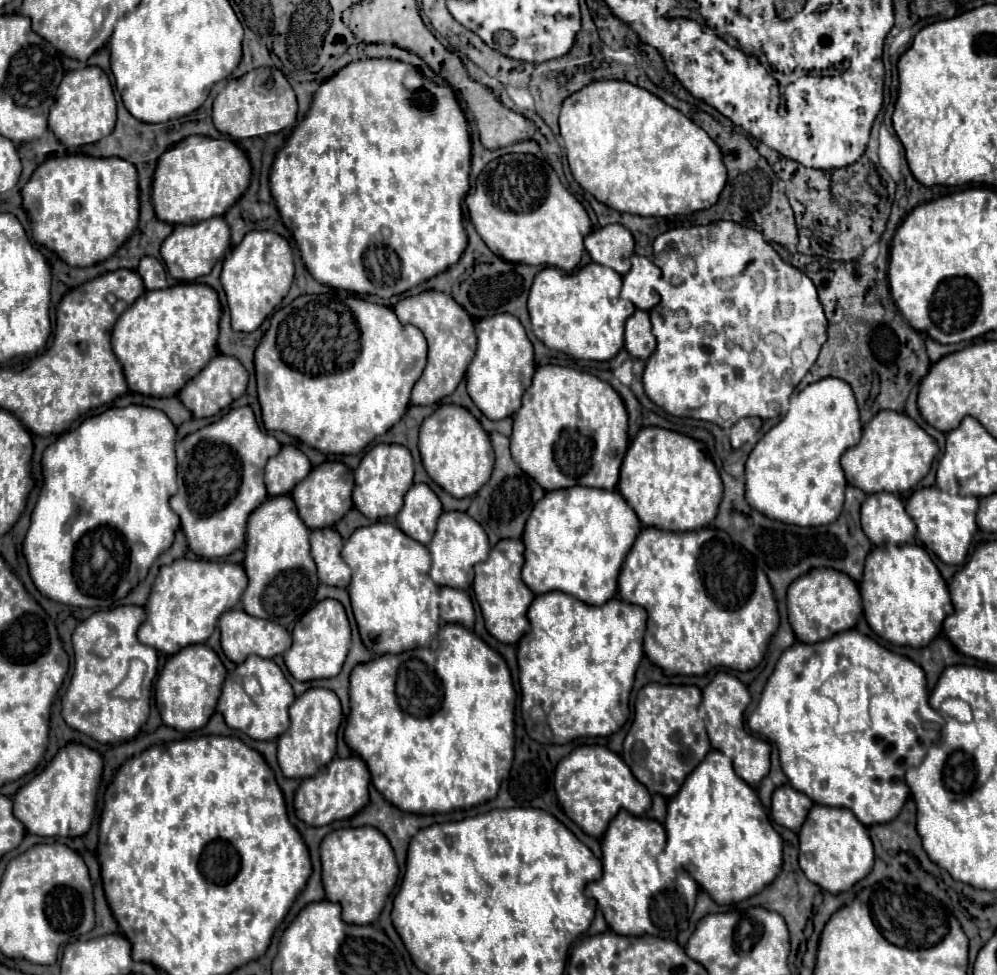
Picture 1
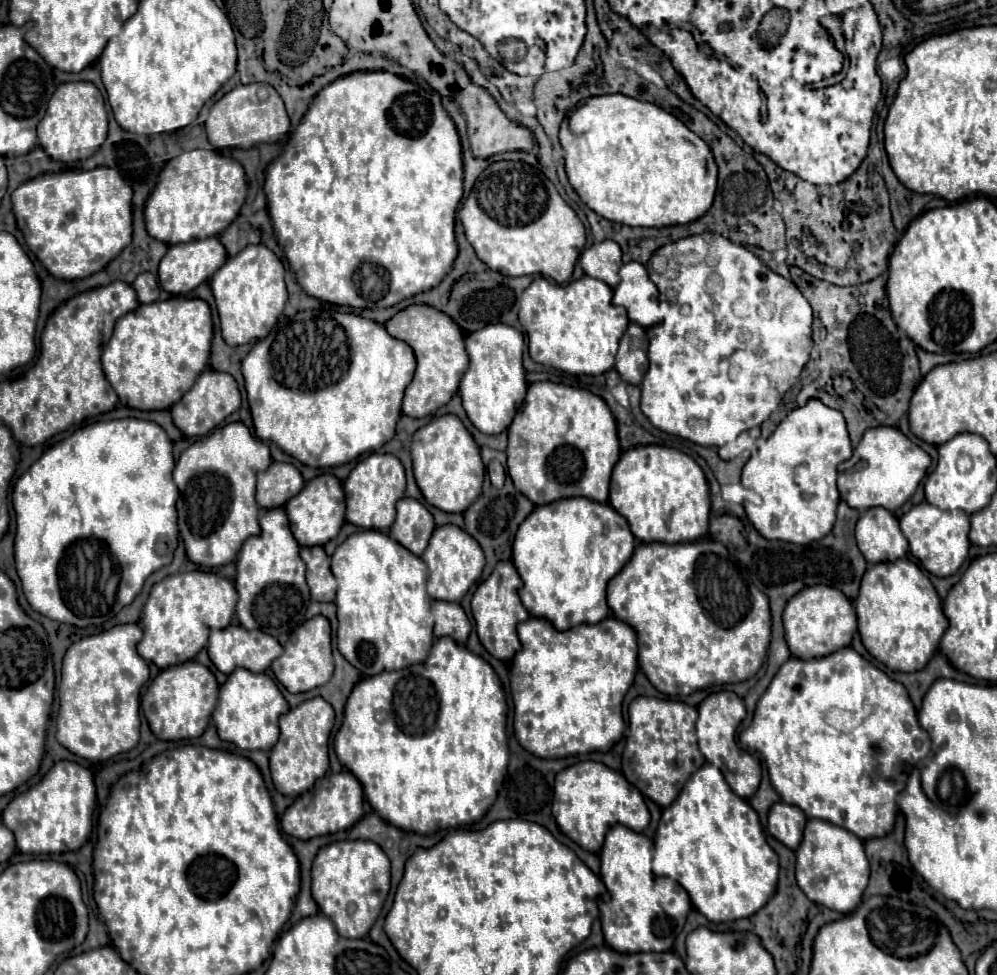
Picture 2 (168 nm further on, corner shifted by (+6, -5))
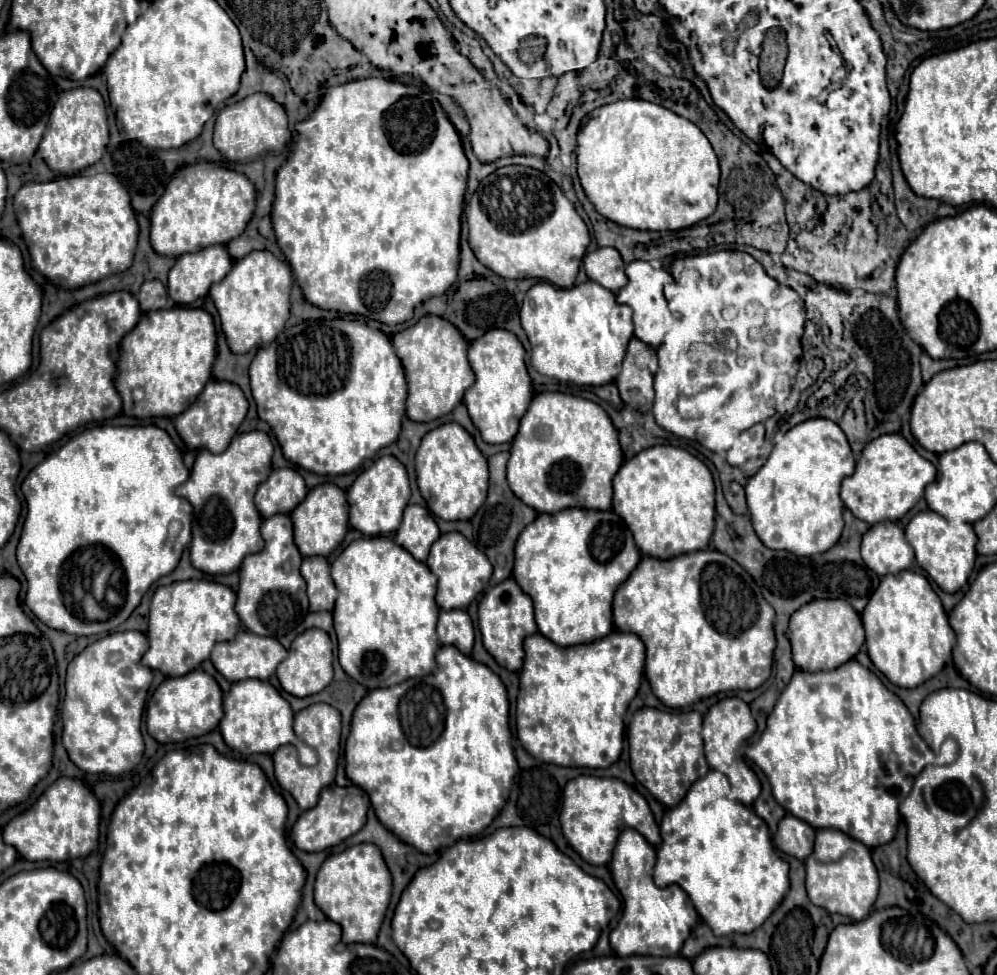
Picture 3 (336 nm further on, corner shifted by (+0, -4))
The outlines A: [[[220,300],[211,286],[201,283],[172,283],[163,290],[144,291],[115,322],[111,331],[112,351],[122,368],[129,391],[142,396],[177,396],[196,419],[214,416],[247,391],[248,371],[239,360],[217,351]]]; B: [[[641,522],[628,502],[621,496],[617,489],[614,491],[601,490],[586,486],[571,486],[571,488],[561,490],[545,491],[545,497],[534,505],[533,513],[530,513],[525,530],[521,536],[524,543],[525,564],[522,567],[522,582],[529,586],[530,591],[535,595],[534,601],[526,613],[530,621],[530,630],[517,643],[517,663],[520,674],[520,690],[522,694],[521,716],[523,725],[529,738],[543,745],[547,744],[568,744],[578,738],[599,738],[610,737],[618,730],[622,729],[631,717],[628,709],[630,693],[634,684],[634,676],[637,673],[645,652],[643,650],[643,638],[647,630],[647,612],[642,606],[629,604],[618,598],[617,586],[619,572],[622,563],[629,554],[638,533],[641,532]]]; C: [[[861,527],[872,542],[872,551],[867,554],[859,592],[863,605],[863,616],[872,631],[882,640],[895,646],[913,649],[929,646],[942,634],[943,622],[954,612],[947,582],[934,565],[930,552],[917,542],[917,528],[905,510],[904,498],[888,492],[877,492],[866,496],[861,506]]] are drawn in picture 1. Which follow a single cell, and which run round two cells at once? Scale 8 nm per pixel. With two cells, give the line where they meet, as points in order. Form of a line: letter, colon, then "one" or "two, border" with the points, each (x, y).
A: two, border (217, 351), (204, 367), (179, 390), (177, 395)
B: two, border (535, 595), (560, 590), (590, 605), (600, 605), (611, 597), (617, 597)
C: two, border (916, 542), (908, 542), (902, 545), (886, 542), (883, 545), (873, 547)

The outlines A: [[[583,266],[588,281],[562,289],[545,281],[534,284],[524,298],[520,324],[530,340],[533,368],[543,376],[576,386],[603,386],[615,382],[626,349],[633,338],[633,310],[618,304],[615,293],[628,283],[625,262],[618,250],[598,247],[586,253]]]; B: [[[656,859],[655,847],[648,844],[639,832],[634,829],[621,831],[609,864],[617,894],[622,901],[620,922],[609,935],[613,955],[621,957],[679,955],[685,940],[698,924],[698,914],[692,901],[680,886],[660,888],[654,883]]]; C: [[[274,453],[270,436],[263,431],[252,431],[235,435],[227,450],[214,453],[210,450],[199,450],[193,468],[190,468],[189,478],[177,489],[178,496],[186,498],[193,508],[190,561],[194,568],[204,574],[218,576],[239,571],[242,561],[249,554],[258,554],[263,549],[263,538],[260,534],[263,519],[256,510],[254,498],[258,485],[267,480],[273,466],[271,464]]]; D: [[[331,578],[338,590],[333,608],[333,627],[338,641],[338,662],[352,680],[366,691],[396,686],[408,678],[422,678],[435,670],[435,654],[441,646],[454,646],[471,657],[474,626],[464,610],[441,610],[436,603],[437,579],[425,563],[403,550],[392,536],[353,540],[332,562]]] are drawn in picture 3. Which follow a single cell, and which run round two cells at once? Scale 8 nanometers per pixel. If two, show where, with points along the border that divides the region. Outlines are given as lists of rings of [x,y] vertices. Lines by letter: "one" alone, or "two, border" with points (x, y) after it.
A: two, border (589, 279), (596, 281), (614, 293)
B: one
C: one
D: two, border (441, 610), (435, 627), (437, 641), (441, 645)

